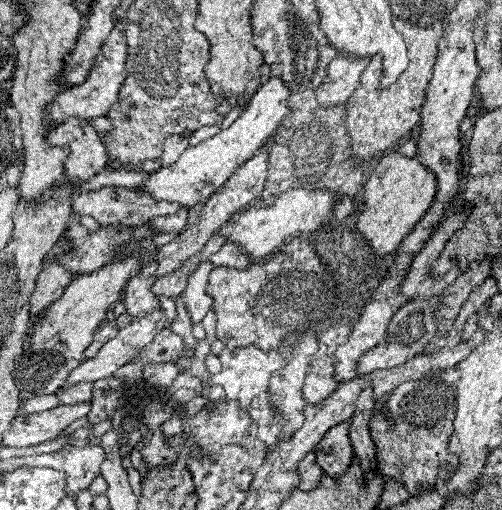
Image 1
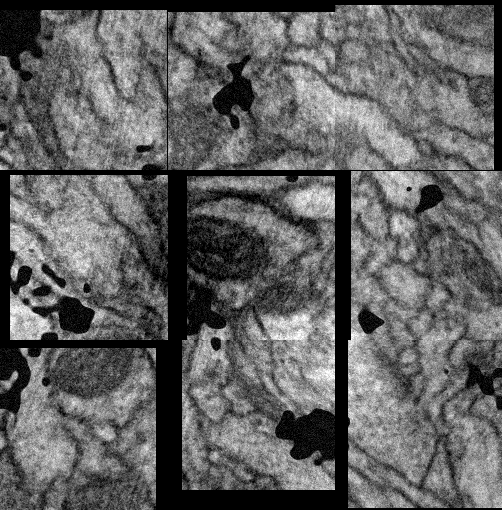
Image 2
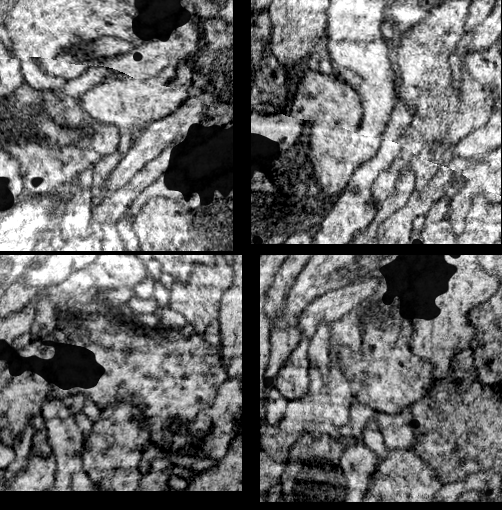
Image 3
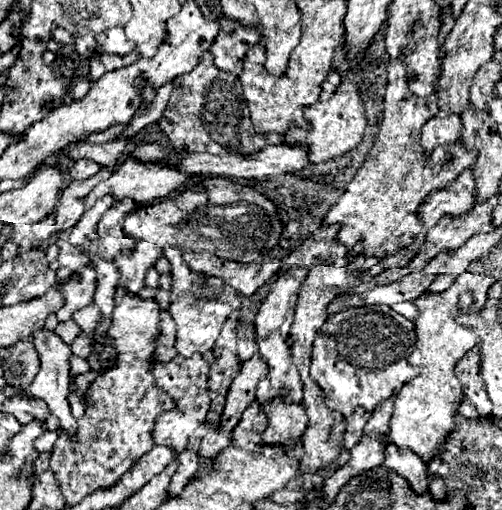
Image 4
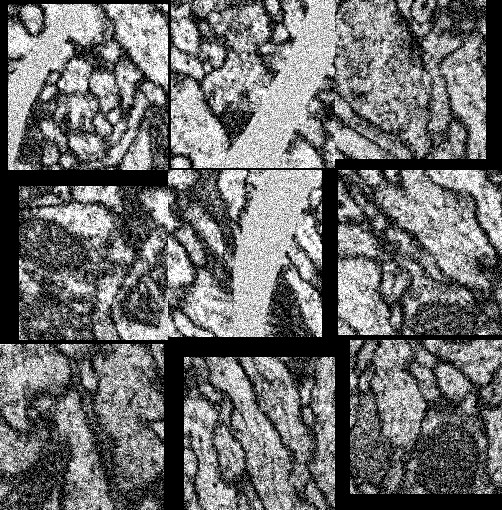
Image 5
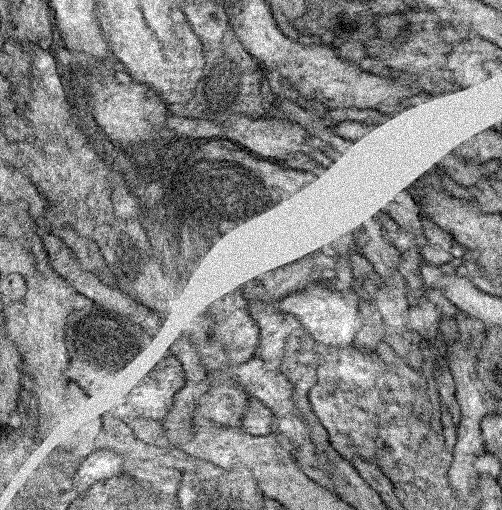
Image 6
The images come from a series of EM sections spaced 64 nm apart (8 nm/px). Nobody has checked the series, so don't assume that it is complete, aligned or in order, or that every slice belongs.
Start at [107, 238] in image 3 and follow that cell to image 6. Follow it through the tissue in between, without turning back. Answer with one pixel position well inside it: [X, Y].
[392, 305]

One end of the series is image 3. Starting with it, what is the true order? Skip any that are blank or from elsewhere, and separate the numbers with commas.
3, 1, 6, 4, 2, 5

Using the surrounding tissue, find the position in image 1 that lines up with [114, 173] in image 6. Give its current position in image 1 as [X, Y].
[422, 251]

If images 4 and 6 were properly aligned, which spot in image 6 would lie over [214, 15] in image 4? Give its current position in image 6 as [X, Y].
[228, 0]

